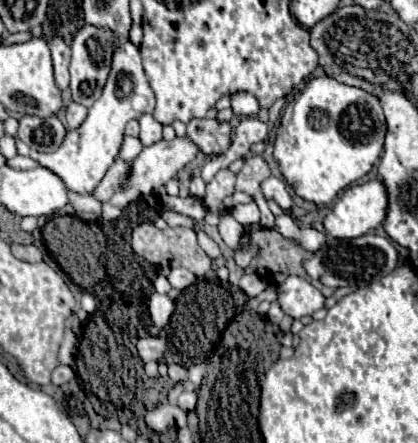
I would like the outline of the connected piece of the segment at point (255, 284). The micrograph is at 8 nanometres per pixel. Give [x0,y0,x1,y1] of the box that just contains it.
[239,271,267,299]

